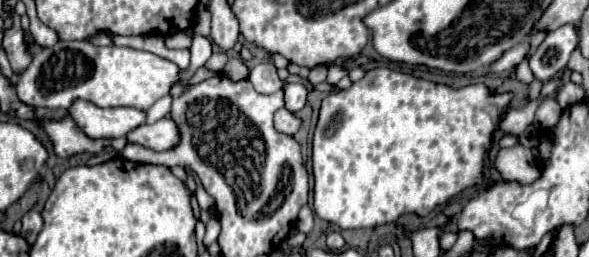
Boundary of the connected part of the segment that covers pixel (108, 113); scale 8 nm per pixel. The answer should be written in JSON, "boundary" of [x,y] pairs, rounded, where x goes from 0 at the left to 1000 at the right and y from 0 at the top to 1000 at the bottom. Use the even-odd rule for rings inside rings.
{"boundary":[[[126,393],[119,432],[129,486],[143,502],[143,518],[156,541],[170,533],[211,533],[217,510],[231,502],[248,471],[248,432],[231,416],[190,416],[173,424],[149,393]]]}

